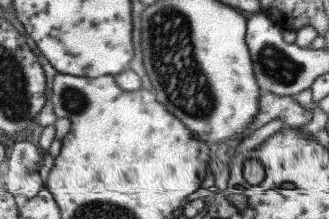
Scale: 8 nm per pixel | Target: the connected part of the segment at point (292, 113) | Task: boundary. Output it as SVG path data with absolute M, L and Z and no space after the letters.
M266 92L260 95L260 113L256 120L249 126L255 130L268 124L274 118L284 120L284 126L300 129L312 119L313 109L307 109L294 100L292 96L280 96Z

